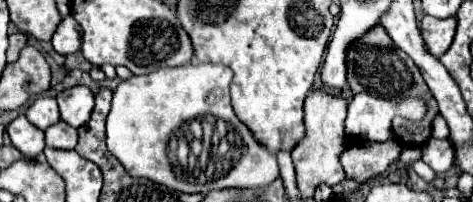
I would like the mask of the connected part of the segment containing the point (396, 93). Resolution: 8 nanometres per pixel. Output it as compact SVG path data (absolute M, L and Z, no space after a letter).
M374 25L368 33L364 33L360 39L356 39L352 45L348 45L346 75L348 75L348 87L350 87L352 95L358 95L358 93L366 91L370 95L384 97L388 101L420 97L428 107L426 117L422 121L418 121L418 125L414 125L414 133L410 133L410 131L408 133L398 133L398 137L404 139L402 143L408 143L408 145L422 145L424 141L428 141L430 129L432 129L432 119L438 113L436 101L434 101L432 93L428 91L428 85L422 79L420 69L414 65L414 61L400 47L392 45L392 39L388 37L388 33L384 31L382 25Z

